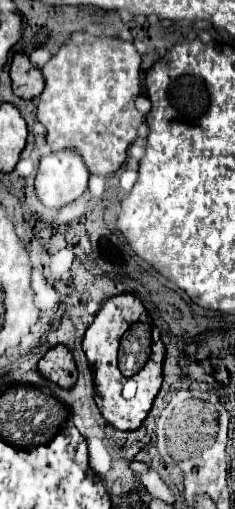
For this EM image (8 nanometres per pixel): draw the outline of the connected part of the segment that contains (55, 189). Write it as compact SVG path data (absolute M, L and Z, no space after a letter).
M75 151L49 153L41 159L35 177L35 195L49 209L59 209L87 189L89 171Z

